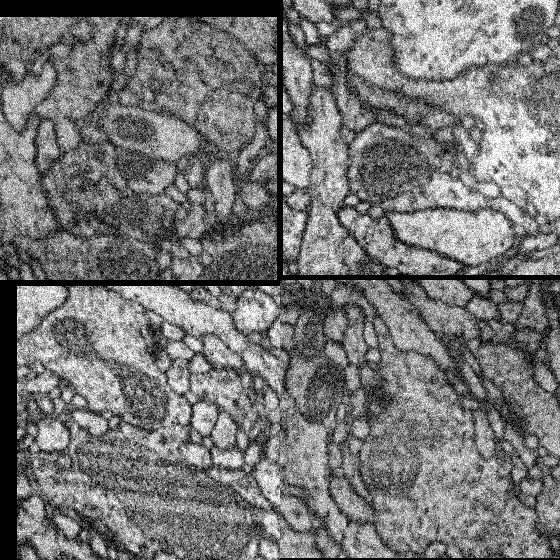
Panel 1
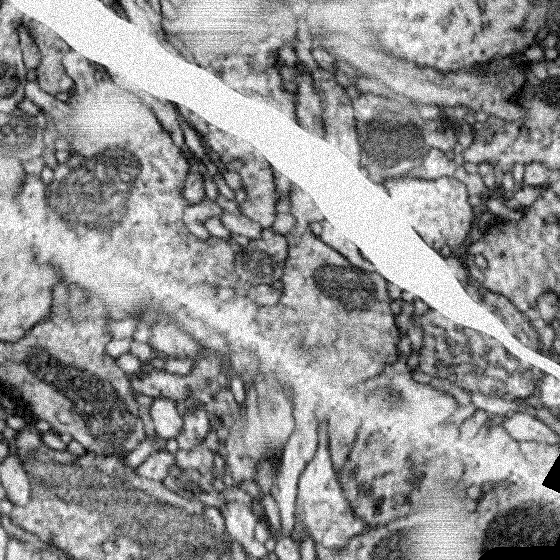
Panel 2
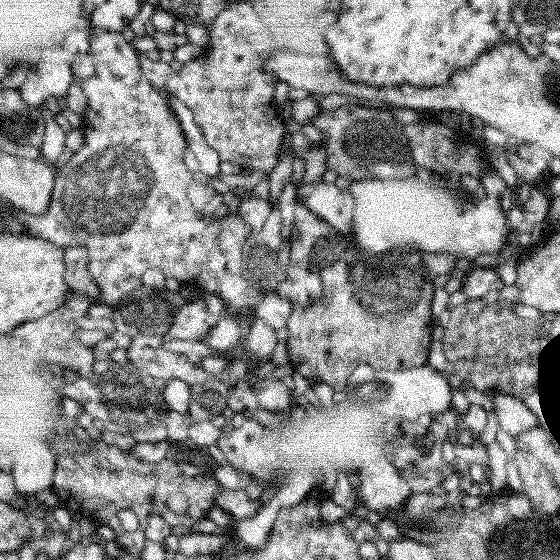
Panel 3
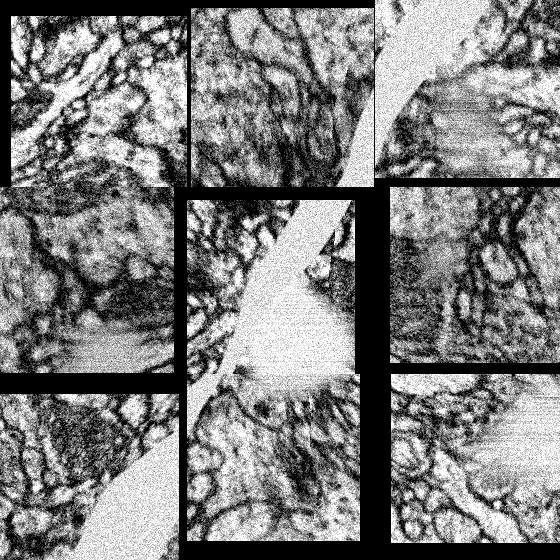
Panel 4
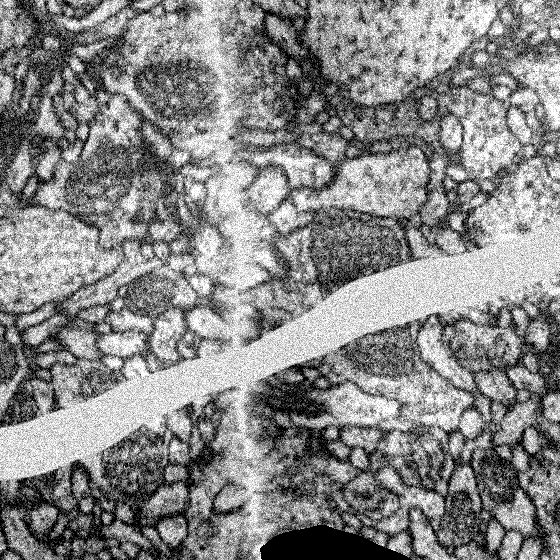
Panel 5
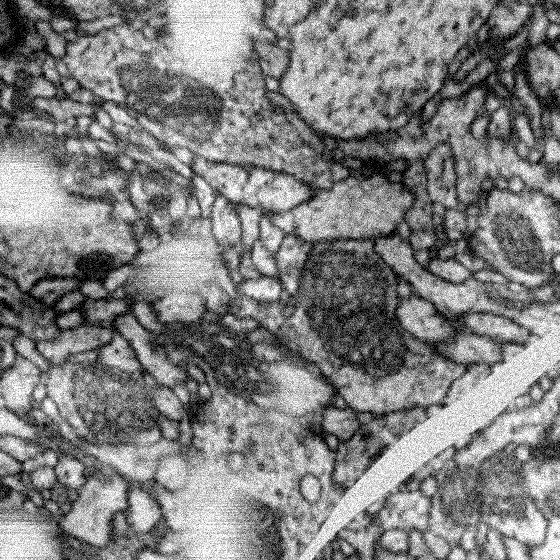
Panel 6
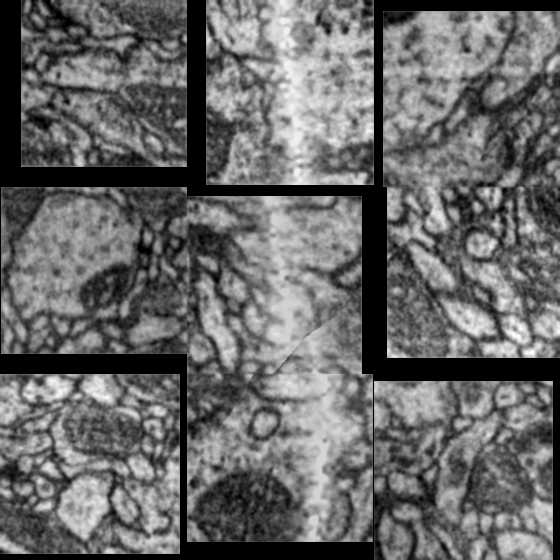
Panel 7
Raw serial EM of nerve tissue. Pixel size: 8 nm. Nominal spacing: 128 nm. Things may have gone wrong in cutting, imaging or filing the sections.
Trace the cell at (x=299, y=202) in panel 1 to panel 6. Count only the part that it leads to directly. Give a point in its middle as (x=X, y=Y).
(x=292, y=255)

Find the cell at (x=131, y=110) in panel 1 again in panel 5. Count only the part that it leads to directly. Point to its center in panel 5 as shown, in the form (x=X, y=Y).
(x=346, y=405)

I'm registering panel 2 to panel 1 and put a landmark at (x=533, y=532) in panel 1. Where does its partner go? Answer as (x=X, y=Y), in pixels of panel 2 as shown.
(x=248, y=265)

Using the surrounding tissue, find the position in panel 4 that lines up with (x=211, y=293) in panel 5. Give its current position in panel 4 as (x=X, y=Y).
(x=219, y=315)

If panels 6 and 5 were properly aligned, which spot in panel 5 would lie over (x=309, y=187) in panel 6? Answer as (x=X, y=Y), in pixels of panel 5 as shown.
(x=310, y=160)

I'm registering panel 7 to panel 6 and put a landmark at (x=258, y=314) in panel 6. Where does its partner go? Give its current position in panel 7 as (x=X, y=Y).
(x=259, y=364)

